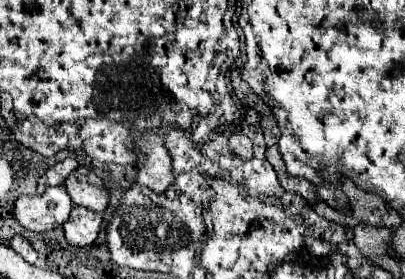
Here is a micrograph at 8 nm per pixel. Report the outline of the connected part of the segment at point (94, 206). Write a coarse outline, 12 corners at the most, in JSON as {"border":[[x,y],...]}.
{"border":[[78,166],[66,180],[76,206],[104,212],[108,190],[88,168]]}

